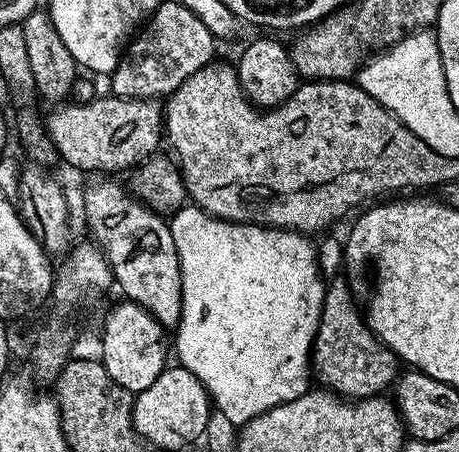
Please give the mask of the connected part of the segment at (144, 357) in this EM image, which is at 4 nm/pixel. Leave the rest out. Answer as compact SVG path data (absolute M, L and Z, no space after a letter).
M122 301L122 306L117 306L105 318L105 331L101 334L101 354L99 360L107 368L107 376L115 380L123 388L127 388L130 394L136 396L143 393L167 368L167 363L171 358L171 346L165 343L166 327L159 325L150 314L141 306L136 306L134 302Z

